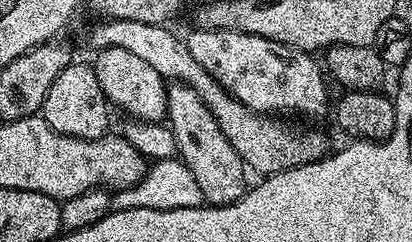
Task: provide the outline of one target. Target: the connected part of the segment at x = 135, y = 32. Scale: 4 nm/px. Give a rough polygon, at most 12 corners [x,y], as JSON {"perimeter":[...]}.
{"perimeter":[[115,18],[95,51],[124,48],[191,86],[258,176],[326,157],[320,131],[253,110],[204,72],[169,25]]}

